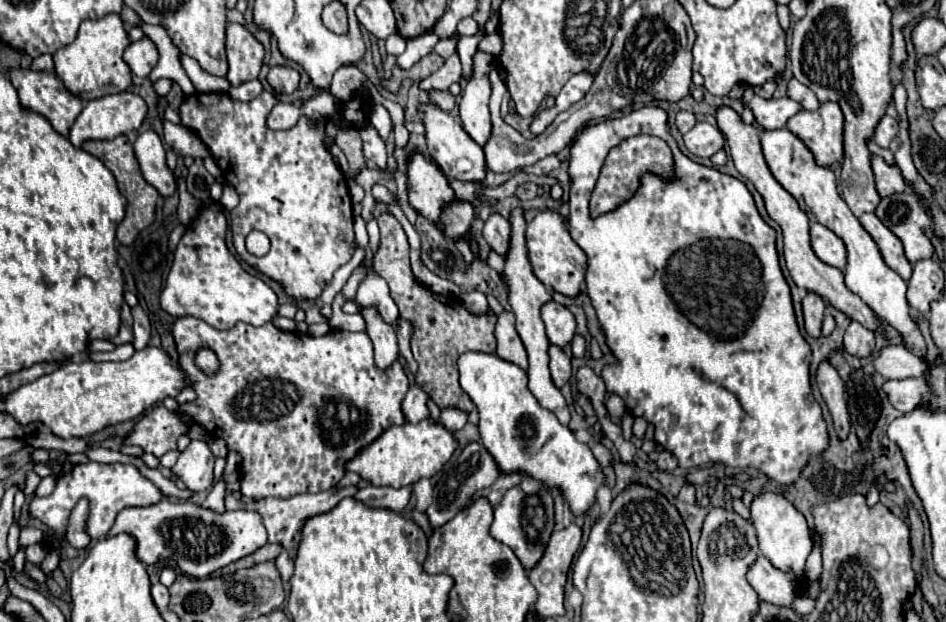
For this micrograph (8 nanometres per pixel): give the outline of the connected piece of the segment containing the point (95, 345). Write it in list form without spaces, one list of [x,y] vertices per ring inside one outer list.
[[[89,340],[87,350],[89,352],[109,352],[115,349],[115,345],[109,340]]]

